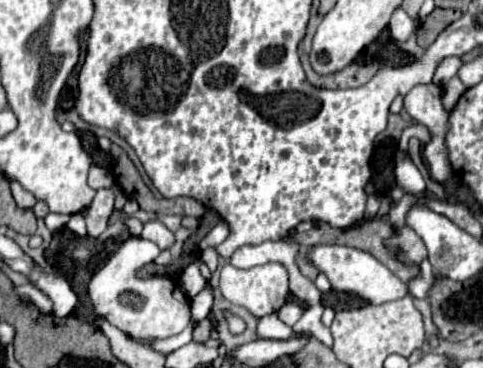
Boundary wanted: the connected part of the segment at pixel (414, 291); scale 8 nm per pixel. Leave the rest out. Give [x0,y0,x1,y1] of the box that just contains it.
[408,259,436,299]

